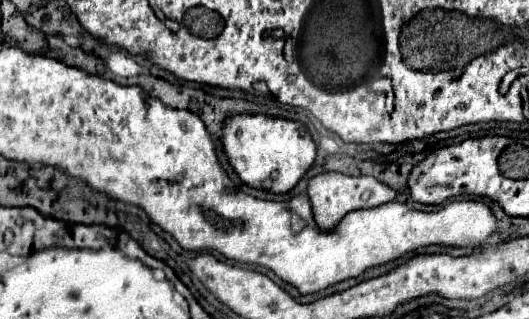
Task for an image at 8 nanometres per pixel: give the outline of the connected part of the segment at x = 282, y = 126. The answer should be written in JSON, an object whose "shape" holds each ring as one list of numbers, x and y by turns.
{"shape":[[234,114,222,124,222,148,238,174,250,188,262,188,276,194,286,194,296,186,302,174,312,166,316,144,302,122,272,118,266,114]]}

